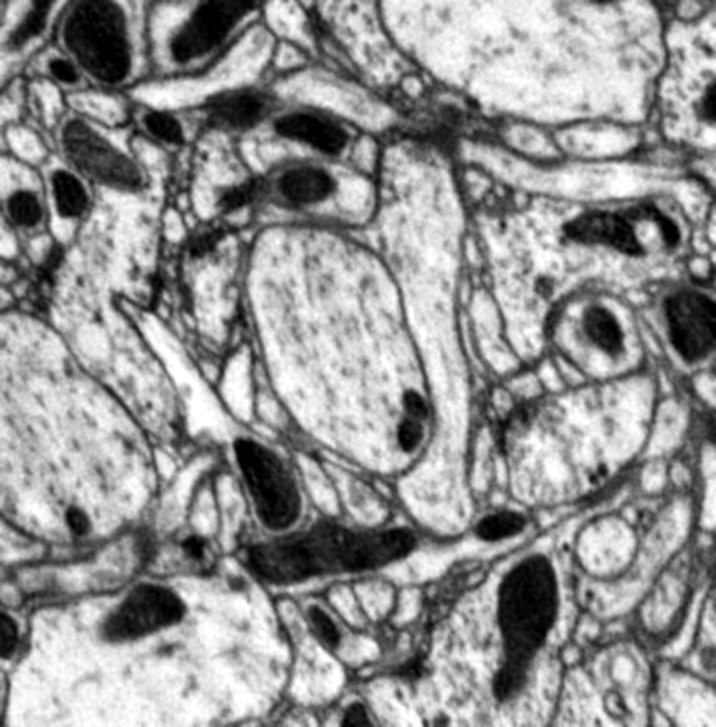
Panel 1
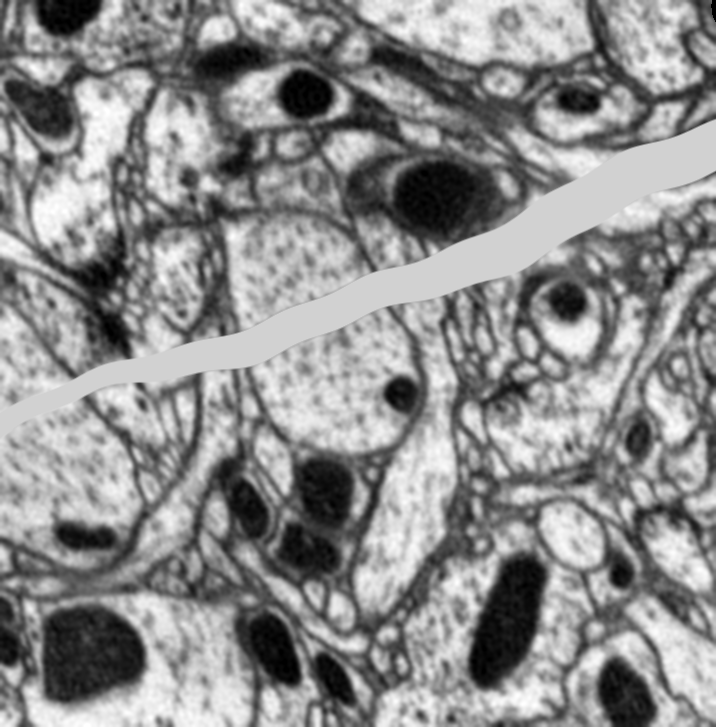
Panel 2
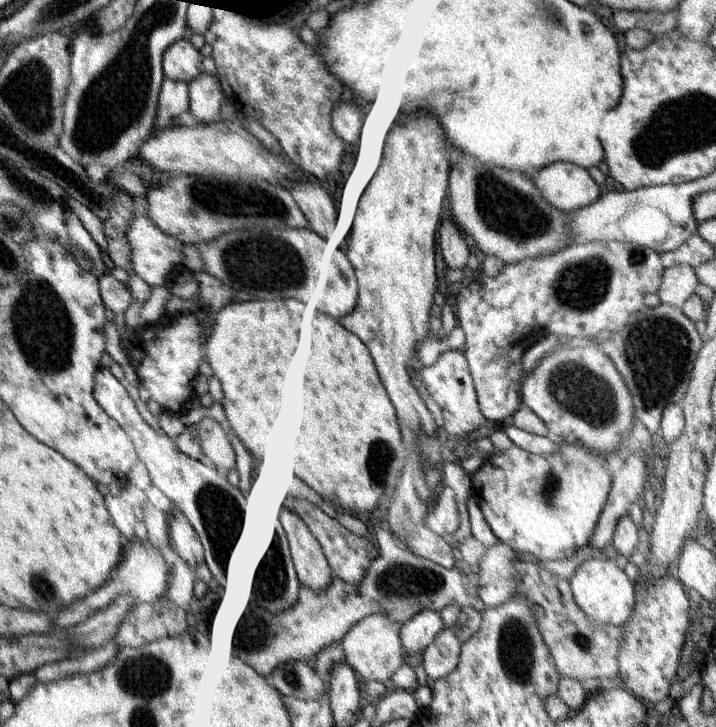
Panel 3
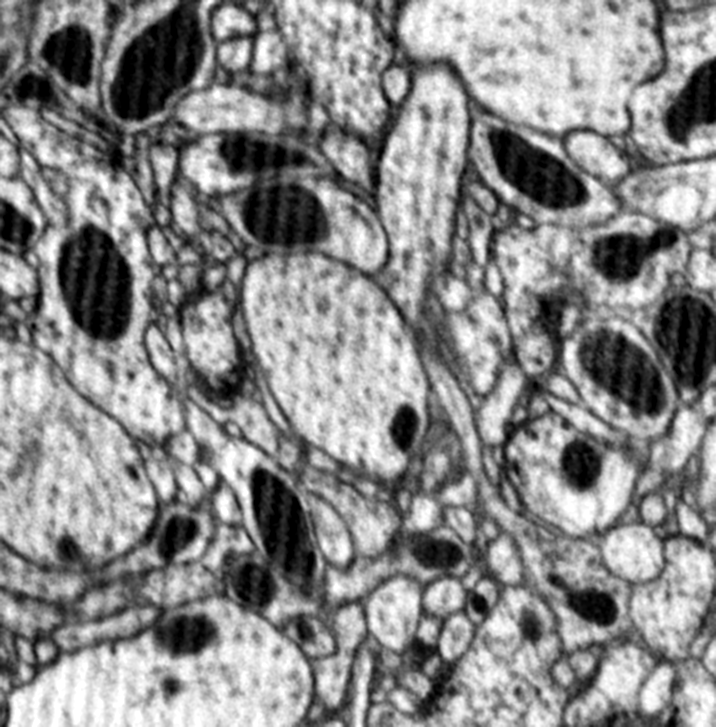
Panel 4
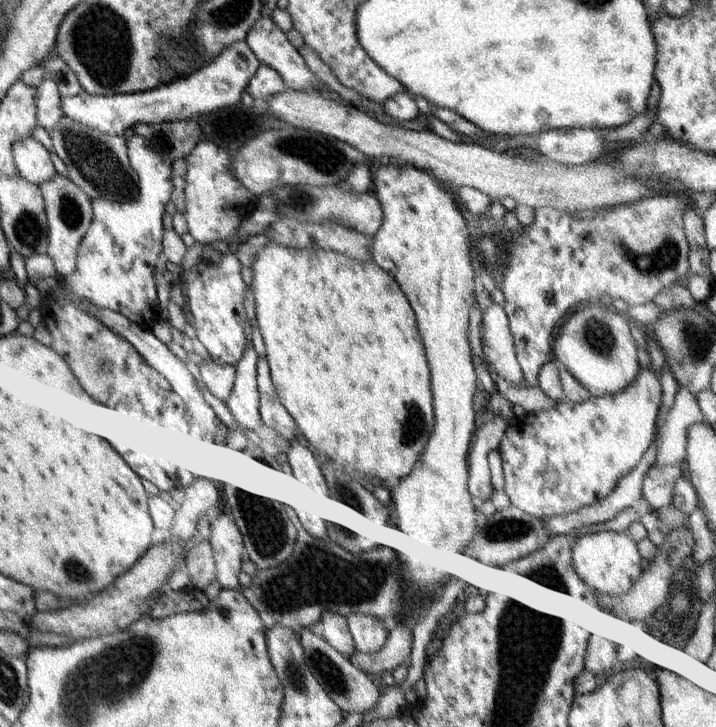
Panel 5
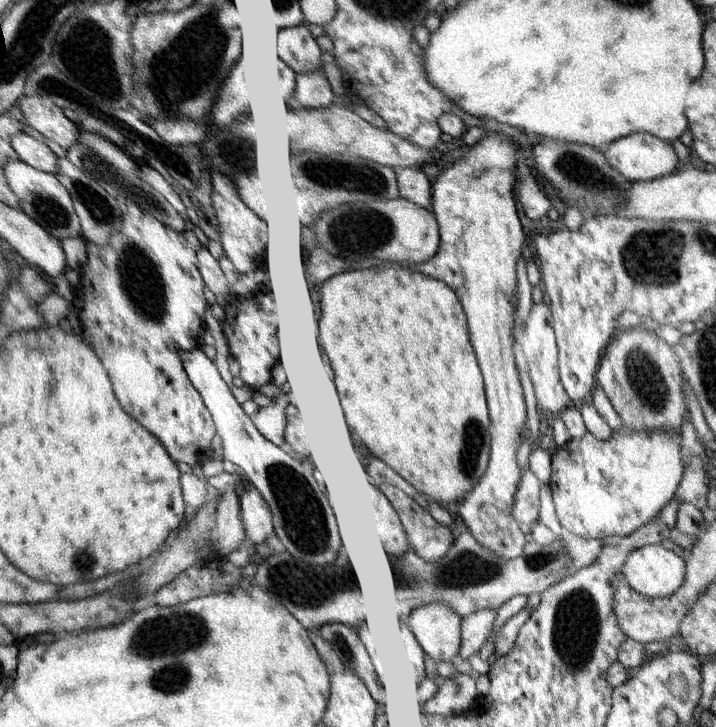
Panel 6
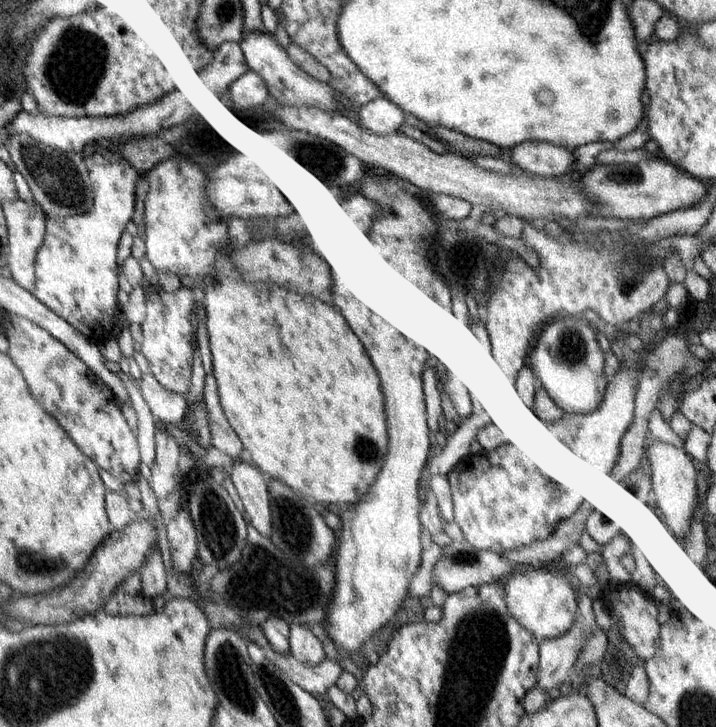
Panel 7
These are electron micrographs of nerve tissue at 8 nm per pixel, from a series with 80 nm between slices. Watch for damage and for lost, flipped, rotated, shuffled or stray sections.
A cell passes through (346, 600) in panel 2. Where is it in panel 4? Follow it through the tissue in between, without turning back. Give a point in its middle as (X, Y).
(393, 610)

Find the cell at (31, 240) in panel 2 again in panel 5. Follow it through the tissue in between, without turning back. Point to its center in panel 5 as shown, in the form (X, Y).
(70, 212)

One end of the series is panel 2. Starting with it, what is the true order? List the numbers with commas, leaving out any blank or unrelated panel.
2, 7, 5, 1, 6, 3, 4

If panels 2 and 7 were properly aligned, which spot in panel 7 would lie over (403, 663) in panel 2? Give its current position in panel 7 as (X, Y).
(365, 710)

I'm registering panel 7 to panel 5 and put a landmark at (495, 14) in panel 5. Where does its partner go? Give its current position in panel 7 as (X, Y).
(490, 23)

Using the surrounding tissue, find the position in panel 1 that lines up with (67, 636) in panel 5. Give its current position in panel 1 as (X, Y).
(68, 592)

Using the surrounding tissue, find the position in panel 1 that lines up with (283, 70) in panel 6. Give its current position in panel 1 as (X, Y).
(262, 33)

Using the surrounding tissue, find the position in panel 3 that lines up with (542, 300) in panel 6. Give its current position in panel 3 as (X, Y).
(456, 351)

